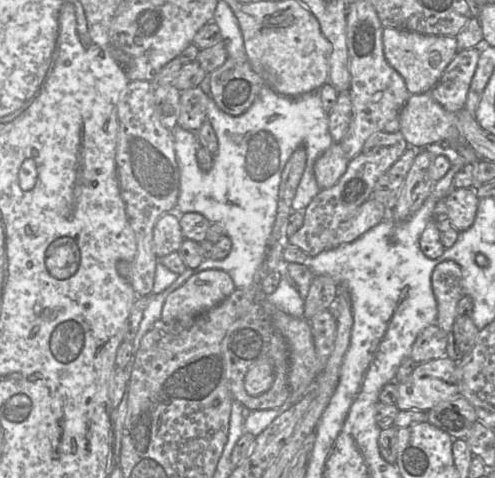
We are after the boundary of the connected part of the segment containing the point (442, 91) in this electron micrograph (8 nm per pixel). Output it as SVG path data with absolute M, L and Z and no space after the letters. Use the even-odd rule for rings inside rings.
M475 48L459 50L429 92L447 112L457 113L464 109L479 55Z

